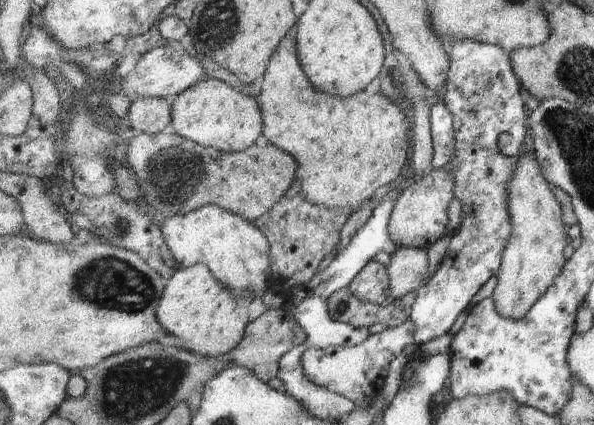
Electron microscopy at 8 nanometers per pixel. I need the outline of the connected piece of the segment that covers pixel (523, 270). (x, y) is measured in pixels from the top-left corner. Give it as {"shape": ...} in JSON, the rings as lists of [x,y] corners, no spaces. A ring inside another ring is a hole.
{"shape":[[[524,147],[520,149],[520,152],[517,155],[519,158],[519,162],[515,164],[515,170],[513,170],[513,176],[511,176],[511,180],[507,182],[507,208],[509,208],[509,214],[511,214],[511,236],[509,240],[507,240],[507,246],[505,246],[505,250],[503,250],[501,268],[499,269],[499,274],[497,275],[497,286],[492,294],[492,299],[494,302],[494,309],[497,310],[497,314],[501,316],[501,318],[511,318],[511,320],[521,320],[525,314],[529,314],[529,310],[531,310],[531,306],[541,298],[551,288],[551,283],[559,274],[561,274],[561,270],[563,270],[563,266],[565,266],[566,260],[563,256],[563,250],[565,246],[569,242],[569,237],[567,235],[567,227],[565,226],[562,219],[562,210],[557,197],[551,192],[552,185],[548,182],[545,177],[545,172],[543,171],[543,165],[537,162],[536,156],[531,154],[531,152],[527,152],[527,154],[523,153]]]}

